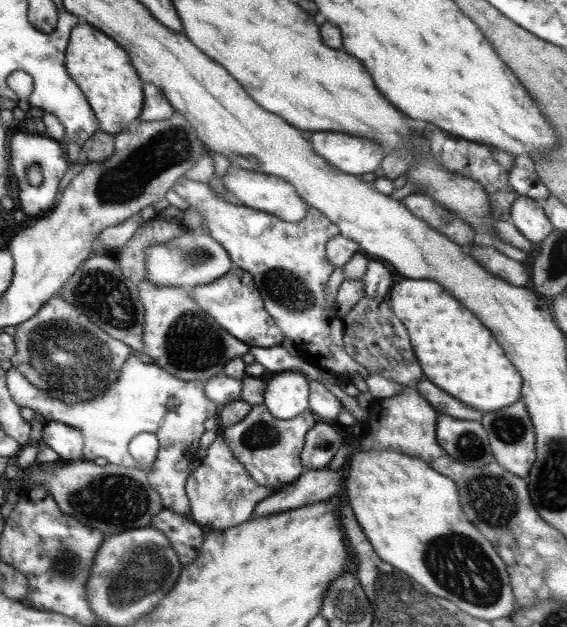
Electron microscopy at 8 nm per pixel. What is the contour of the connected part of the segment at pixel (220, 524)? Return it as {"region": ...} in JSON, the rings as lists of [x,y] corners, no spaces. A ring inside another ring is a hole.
{"region":[[[218,434],[206,449],[205,456],[196,463],[196,468],[186,478],[184,491],[189,501],[187,516],[193,523],[207,530],[225,530],[249,520],[253,507],[277,490],[278,488],[257,486],[238,460],[233,458]]]}

